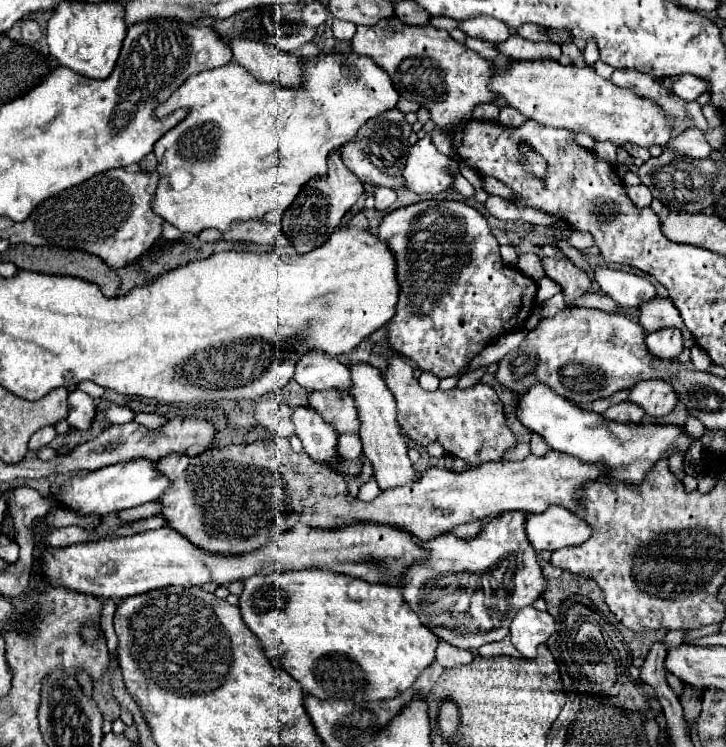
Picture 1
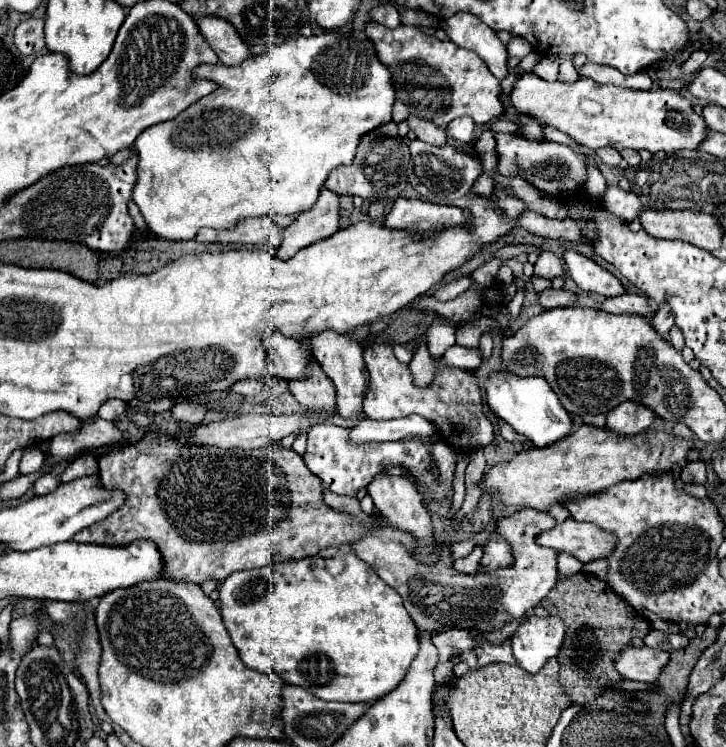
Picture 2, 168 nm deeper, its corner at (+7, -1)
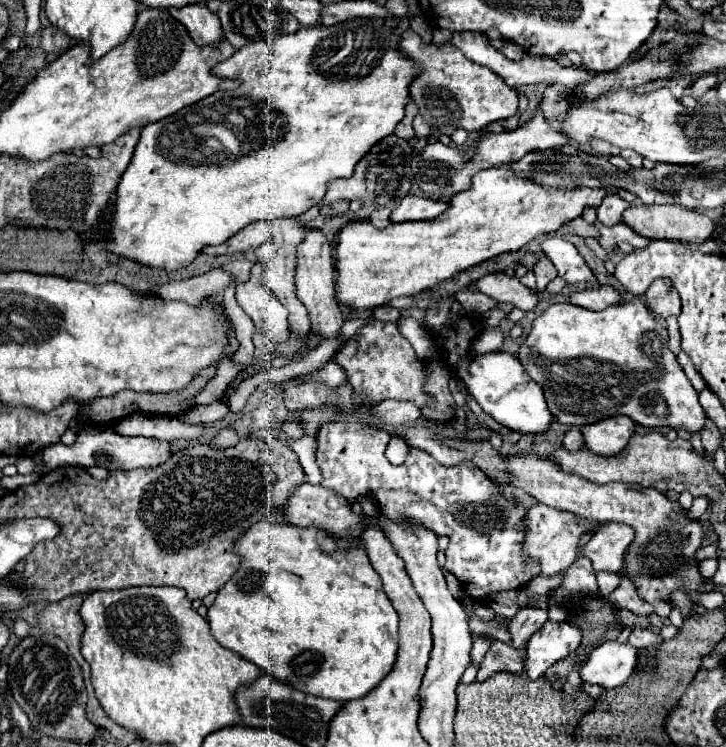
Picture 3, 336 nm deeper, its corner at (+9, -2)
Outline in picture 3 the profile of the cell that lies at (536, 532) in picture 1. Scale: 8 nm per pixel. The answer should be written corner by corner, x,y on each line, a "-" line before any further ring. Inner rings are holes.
601,524
583,548
583,556
593,562
595,570
619,572
623,562
623,552
633,540
633,528
625,524

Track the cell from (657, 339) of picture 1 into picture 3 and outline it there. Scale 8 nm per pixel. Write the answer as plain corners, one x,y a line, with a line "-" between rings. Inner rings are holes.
659,278
649,286
649,290
645,292
645,300
649,310
653,310
655,316
663,320
667,320
669,316
677,316
681,312
679,294
673,288
671,280
665,278

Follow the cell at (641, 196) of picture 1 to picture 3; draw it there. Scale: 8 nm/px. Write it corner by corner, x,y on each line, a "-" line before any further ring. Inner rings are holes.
607,194
601,206
597,208
597,218
605,226
615,226
621,222
621,214
629,208
629,202
625,202
619,194

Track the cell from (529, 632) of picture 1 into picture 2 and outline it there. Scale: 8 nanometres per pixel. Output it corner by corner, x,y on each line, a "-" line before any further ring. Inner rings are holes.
529,617
527,623
511,637
513,655
517,663
531,675
535,675
549,659
557,657
563,647
565,625
561,617

